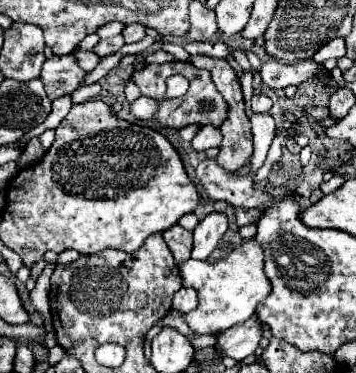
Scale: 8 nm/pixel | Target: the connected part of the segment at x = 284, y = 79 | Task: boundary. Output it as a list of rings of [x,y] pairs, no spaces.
[[[268,59],[262,63],[260,69],[260,79],[264,85],[272,89],[284,89],[288,85],[300,85],[308,81],[310,77],[320,77],[326,85],[330,85],[330,79],[322,77],[322,65],[314,61],[300,61],[294,65],[278,63],[278,59]]]

